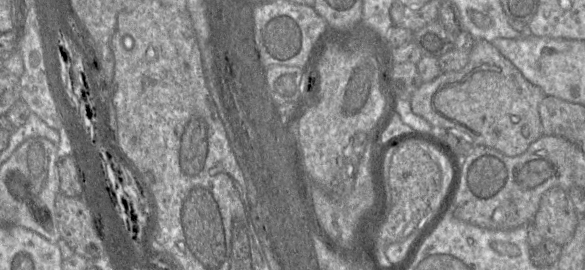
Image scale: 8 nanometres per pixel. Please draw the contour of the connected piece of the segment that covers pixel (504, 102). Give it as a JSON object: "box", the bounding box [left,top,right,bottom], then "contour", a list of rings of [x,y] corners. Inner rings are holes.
{"box":[410,39,545,157],"contour":[[[475,39],[466,66],[453,72],[442,72],[430,82],[423,82],[410,97],[410,106],[416,115],[435,128],[446,129],[457,137],[469,138],[473,145],[492,147],[504,155],[515,157],[523,154],[531,143],[543,135],[539,105],[545,94],[539,86],[528,81],[491,42]]]}

